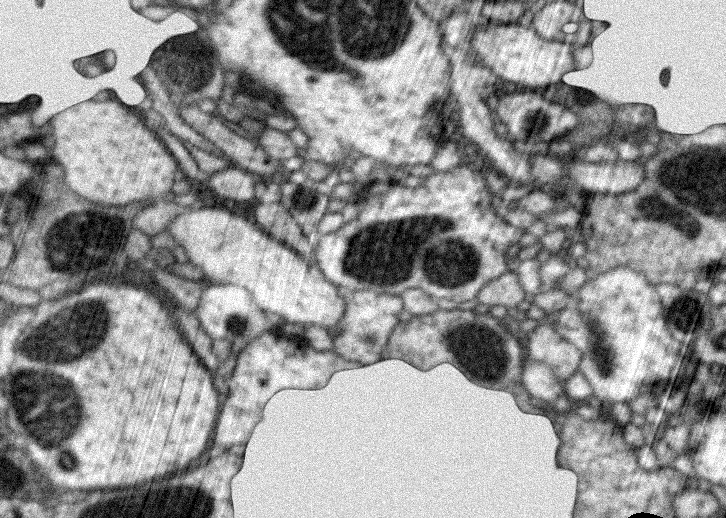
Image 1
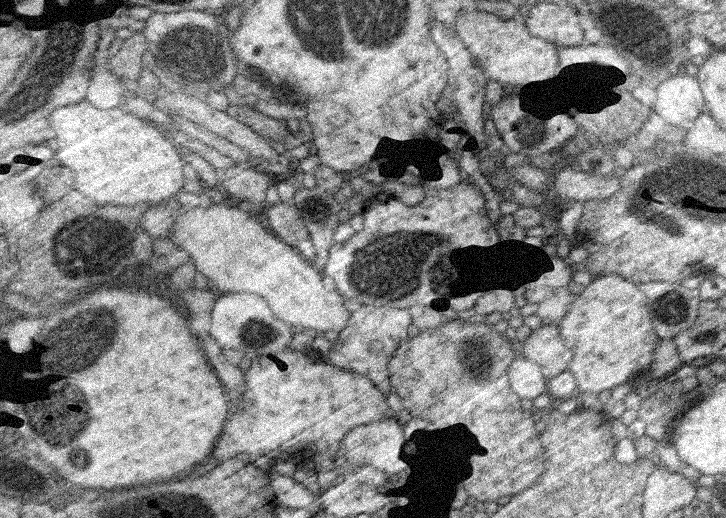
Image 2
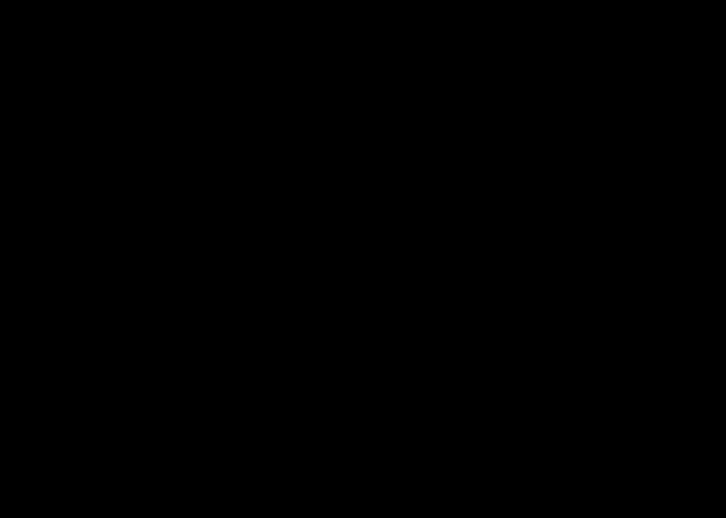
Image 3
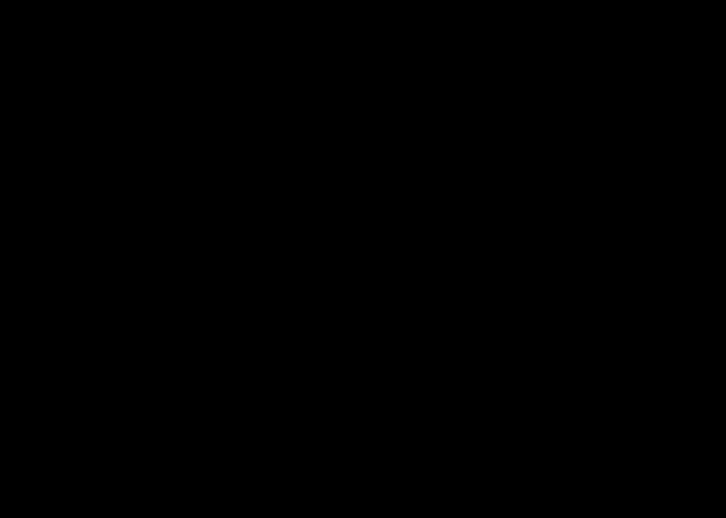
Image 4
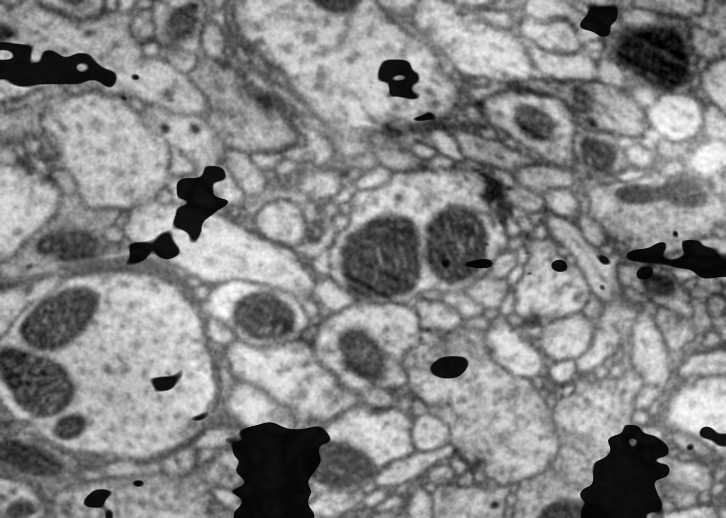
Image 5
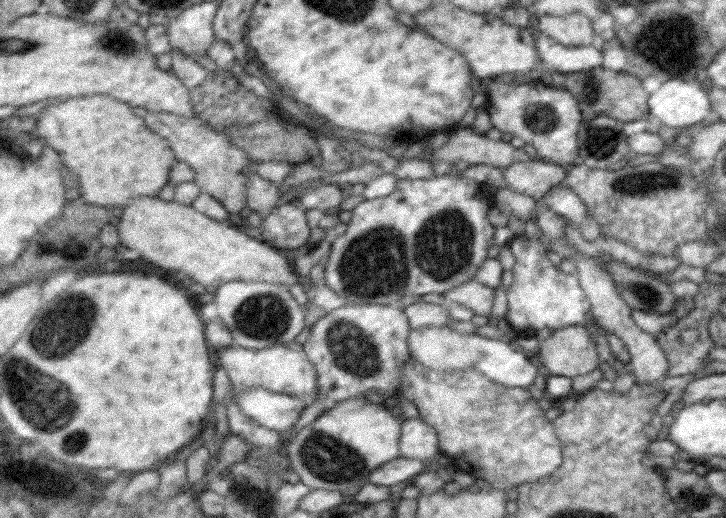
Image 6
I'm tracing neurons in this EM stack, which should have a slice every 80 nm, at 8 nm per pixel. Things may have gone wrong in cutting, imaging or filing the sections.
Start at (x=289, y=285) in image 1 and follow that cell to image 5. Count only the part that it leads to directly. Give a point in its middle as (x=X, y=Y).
(x=208, y=245)

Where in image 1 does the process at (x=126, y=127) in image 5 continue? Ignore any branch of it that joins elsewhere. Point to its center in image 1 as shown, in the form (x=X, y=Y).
(x=110, y=155)

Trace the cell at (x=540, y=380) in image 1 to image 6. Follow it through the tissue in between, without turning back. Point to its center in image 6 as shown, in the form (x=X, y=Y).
(x=439, y=349)

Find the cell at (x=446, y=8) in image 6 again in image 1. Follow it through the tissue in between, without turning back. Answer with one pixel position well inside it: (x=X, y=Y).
(x=518, y=54)

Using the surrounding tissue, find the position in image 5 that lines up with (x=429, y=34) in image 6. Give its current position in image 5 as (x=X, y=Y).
(x=406, y=27)

